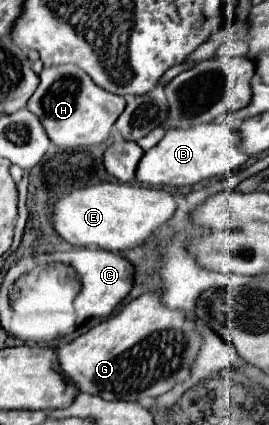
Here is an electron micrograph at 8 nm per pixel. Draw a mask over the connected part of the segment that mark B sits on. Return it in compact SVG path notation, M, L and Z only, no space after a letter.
M218 121L198 125L192 129L166 131L162 141L142 155L140 169L136 169L136 181L150 187L154 185L180 187L180 185L200 183L202 179L208 177L232 173L248 159L236 145L238 145L238 133Z

